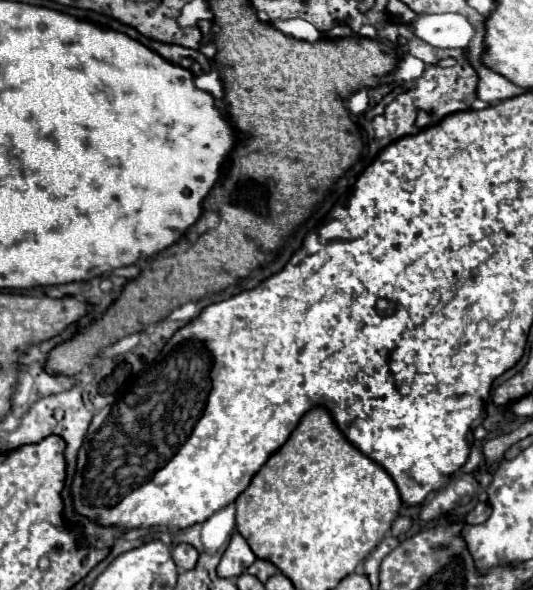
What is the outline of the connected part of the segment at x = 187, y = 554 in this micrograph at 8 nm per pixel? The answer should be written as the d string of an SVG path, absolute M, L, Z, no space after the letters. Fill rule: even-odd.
M180 544L172 550L172 558L180 570L190 570L198 562L198 552L188 544Z

